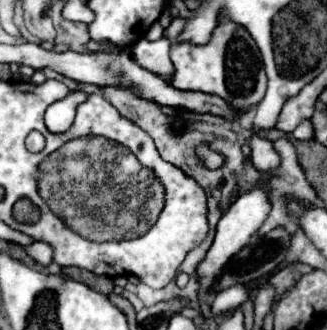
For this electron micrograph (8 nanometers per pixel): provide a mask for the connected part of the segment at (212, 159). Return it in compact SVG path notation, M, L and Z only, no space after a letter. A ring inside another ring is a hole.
M201 147L201 149L199 149L199 157L205 161L207 167L219 167L219 165L223 163L221 155L217 155L215 151L209 151L207 147Z

